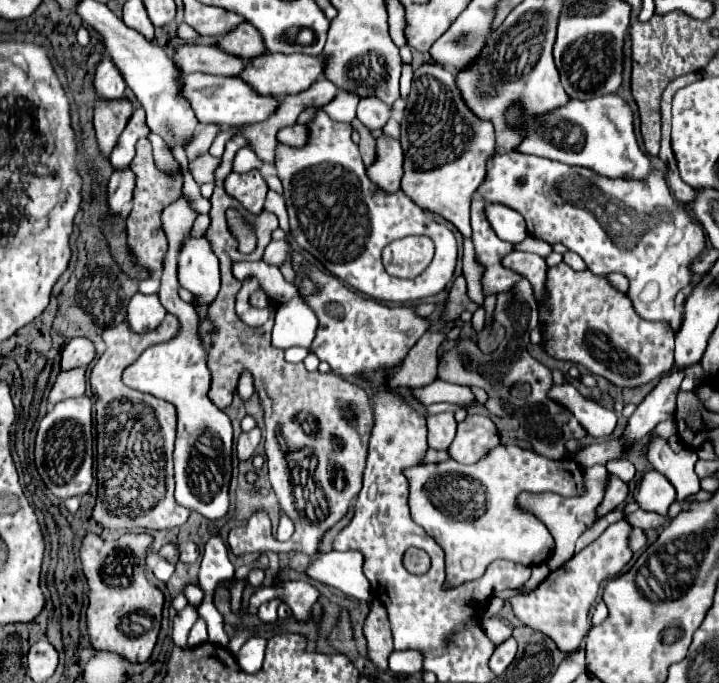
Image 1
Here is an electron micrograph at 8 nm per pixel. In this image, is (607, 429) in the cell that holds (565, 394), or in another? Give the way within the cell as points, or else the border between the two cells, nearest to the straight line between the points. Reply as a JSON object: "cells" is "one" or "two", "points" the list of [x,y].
{"cells":"one","points":[[586,417]]}

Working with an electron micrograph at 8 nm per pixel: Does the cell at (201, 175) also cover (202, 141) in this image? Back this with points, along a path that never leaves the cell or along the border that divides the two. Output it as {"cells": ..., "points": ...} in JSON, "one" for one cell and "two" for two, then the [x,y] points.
{"cells":"two","points":[[188,164],[191,164],[193,161],[195,161],[197,157],[203,156],[205,155],[205,153],[209,152]]}

